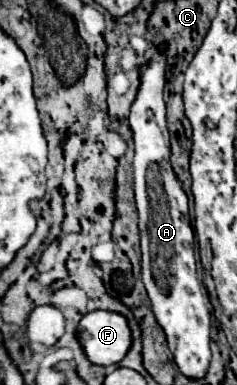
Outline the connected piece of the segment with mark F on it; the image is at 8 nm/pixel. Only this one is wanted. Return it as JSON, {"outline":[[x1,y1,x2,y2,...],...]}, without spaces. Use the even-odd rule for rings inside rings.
{"outline":[[110,311,86,313,78,323,78,341,92,365,114,365,124,359,132,337,122,315]]}

